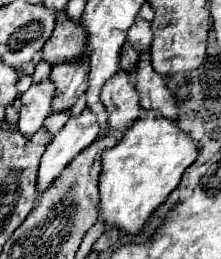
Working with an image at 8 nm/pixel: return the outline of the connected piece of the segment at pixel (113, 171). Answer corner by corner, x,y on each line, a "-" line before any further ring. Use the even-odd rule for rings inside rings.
142,112
136,124
126,130
124,138
102,154
102,172
98,180
100,220
132,236
140,234
152,212
166,202
170,192
180,184
182,172
196,158
196,146
176,122
164,118
160,112

